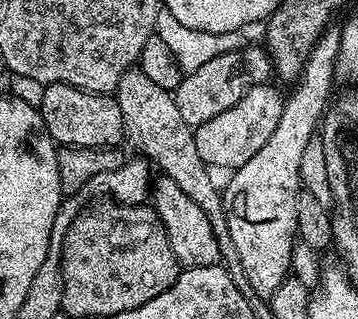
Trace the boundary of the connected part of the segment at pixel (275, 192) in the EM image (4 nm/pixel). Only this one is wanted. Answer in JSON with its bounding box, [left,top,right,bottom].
[222,27,340,299]

